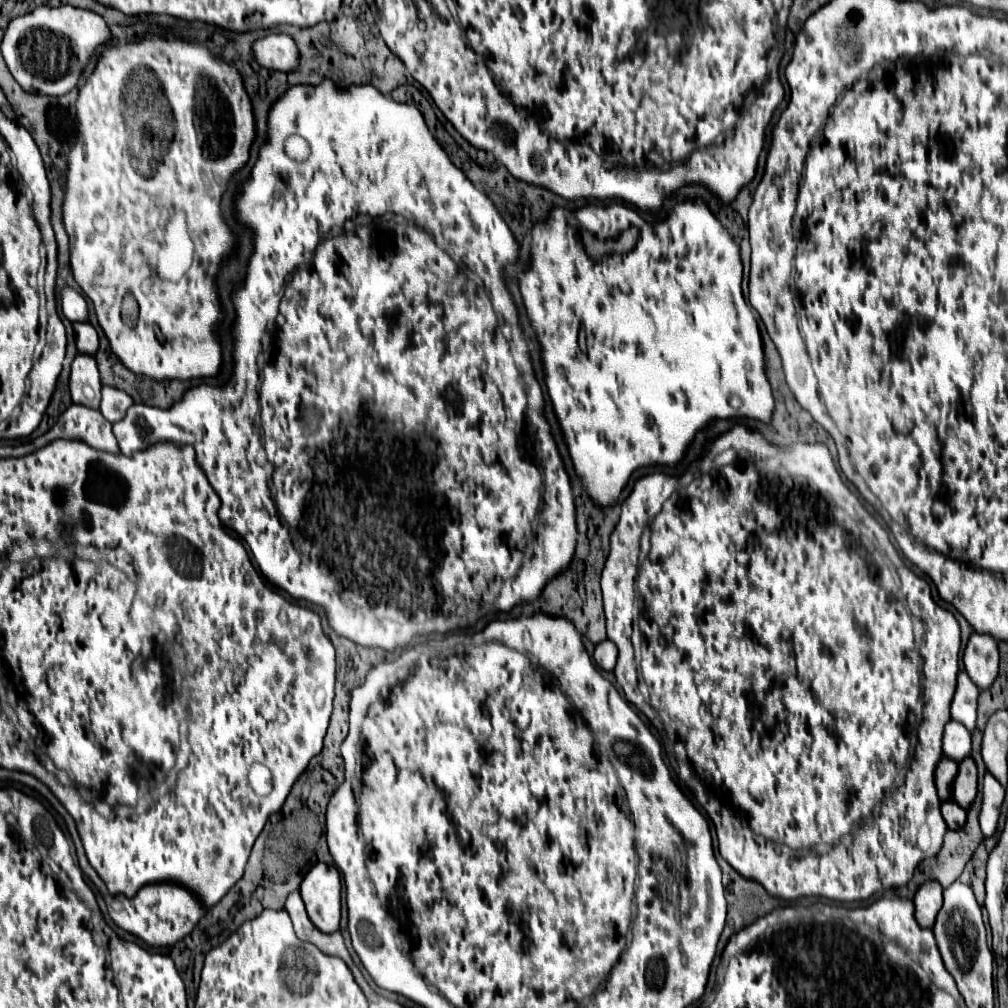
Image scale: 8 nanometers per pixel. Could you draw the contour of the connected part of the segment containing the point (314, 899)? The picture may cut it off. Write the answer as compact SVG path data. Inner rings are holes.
M315 864L301 882L301 898L309 920L325 934L339 928L341 876L335 866Z

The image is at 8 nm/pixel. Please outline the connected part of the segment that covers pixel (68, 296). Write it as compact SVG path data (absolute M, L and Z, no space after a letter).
M69 286L61 290L61 312L65 318L71 322L87 322L87 310L87 302L79 292Z

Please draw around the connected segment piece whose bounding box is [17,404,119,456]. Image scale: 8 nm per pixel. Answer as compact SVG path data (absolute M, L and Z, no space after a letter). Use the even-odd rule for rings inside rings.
M71 404L69 408L65 408L65 412L61 412L57 424L45 436L27 444L29 450L17 450L17 456L39 450L57 438L75 438L91 444L91 448L97 450L107 450L113 454L119 452L117 440L111 432L111 422L107 422L99 410L91 410L81 404Z

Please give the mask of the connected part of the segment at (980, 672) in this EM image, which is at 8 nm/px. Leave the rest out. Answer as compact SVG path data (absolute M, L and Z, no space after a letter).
M971 634L963 650L963 666L969 678L983 690L989 688L999 672L997 642L987 634Z

